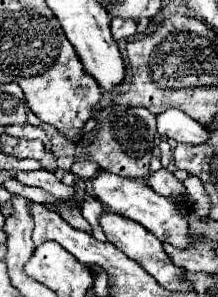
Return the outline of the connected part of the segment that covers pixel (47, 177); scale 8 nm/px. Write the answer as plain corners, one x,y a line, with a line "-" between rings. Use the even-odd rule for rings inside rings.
37,170
37,172
17,172
17,180
27,184
27,186
37,186
43,188
45,192
53,194
55,198
69,202
77,200
77,188
75,186
65,186
53,172
47,170

